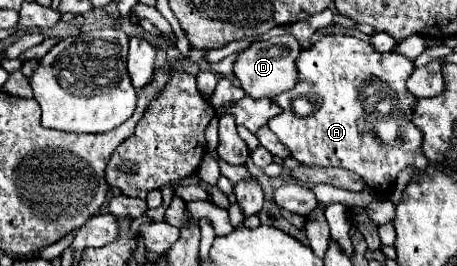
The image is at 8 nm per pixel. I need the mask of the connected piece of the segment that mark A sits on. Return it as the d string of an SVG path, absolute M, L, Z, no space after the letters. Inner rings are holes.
M327 35L311 49L303 49L299 53L297 85L277 95L275 103L281 105L283 113L269 119L269 129L279 137L279 141L287 147L287 151L299 151L297 159L301 163L349 169L361 179L365 179L367 187L371 189L379 187L381 193L391 193L399 171L407 167L425 169L429 165L427 157L421 151L423 135L411 121L415 95L405 85L411 71L413 61L407 59L405 55L375 53L371 45L361 39ZM301 103L307 103L309 111L299 111Z

